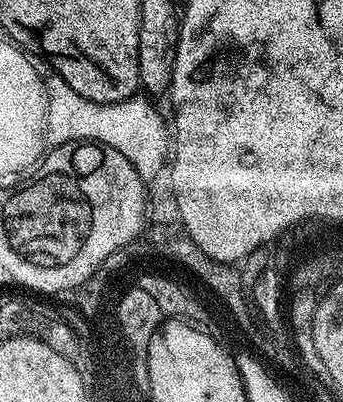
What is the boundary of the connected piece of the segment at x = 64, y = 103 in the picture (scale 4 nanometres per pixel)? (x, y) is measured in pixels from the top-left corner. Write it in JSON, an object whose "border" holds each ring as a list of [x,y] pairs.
{"border":[[[57,73],[40,76],[44,92],[48,94],[46,104],[52,108],[48,128],[52,130],[52,150],[69,142],[99,142],[108,148],[116,148],[143,180],[151,180],[167,165],[172,154],[172,130],[162,119],[162,114],[149,102],[145,93],[139,92],[119,102],[100,104],[80,96]]]}

